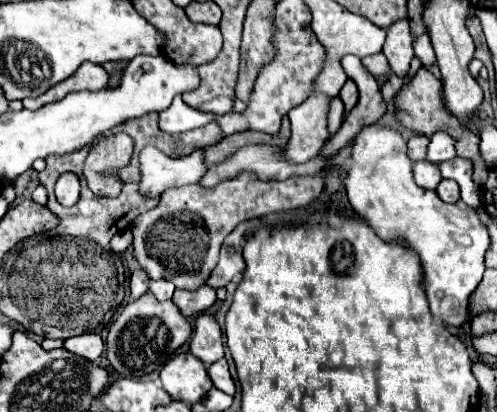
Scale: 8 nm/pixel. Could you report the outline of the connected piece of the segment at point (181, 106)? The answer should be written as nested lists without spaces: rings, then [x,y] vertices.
[[[176,95],[172,105],[162,111],[160,129],[166,129],[166,133],[184,133],[184,131],[202,127],[214,119],[216,119],[214,113],[204,113],[204,111],[192,109],[190,105],[186,105],[182,101],[180,95]]]

